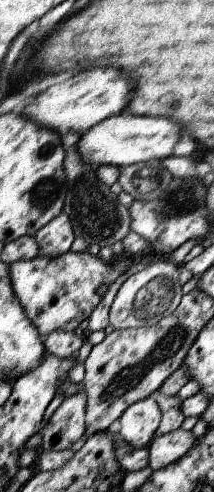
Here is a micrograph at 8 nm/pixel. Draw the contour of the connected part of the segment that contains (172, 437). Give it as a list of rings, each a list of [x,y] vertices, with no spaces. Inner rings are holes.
[[[180,427],[169,434],[154,437],[148,446],[148,465],[153,470],[161,470],[169,463],[183,458],[187,450],[193,446],[196,437],[193,432],[182,430]]]

